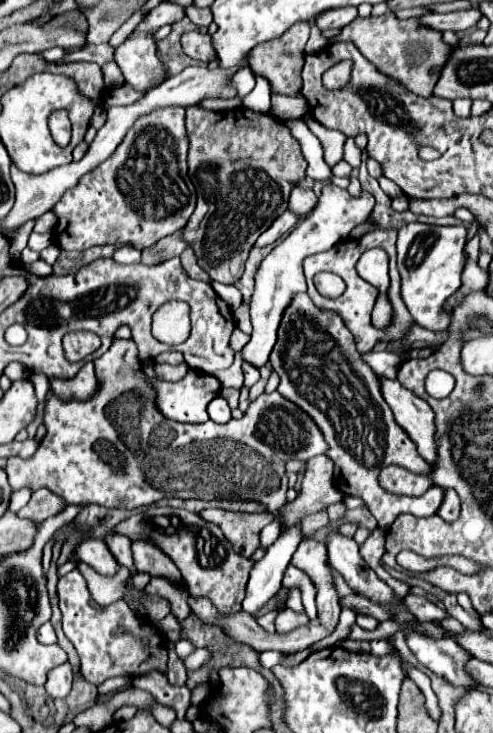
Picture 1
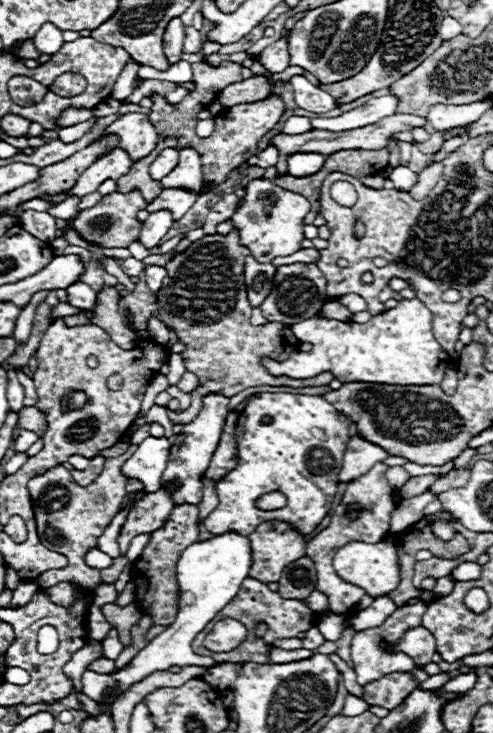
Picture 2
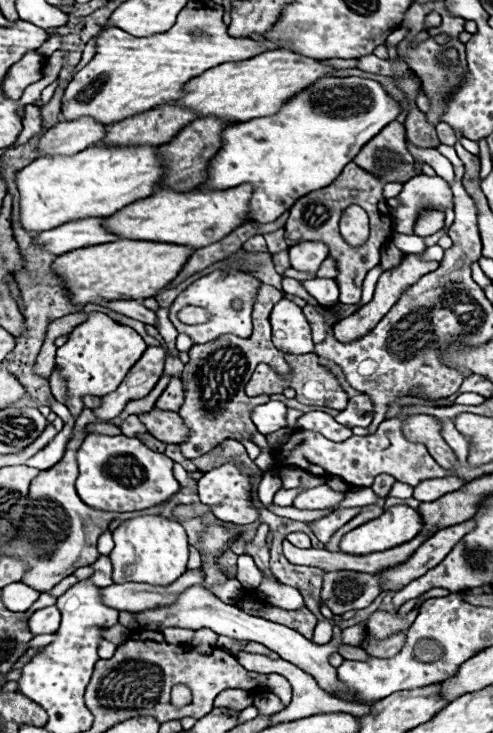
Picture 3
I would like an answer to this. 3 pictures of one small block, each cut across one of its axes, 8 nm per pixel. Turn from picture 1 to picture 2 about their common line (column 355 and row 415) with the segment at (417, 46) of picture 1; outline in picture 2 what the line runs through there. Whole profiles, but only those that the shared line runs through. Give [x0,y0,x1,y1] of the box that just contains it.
[18,406,46,438]

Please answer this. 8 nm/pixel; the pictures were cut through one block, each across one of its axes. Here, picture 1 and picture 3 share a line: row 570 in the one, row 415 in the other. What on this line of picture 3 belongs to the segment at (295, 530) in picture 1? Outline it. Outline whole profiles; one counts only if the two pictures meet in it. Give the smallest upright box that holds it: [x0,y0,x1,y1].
[252,400,286,436]

